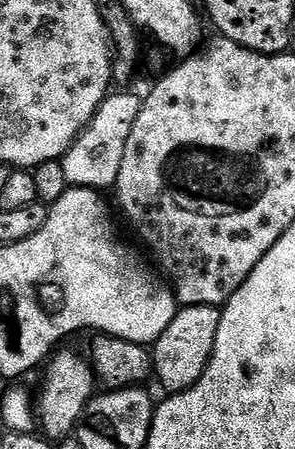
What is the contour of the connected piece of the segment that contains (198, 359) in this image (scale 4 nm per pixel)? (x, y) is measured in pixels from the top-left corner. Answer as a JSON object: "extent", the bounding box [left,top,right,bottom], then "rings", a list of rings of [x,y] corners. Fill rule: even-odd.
{"extent":[153,306,220,395],"rings":[[[184,306],[176,309],[173,324],[169,324],[169,328],[165,328],[165,332],[161,332],[159,339],[153,343],[153,374],[156,379],[159,377],[159,382],[167,389],[168,395],[180,394],[182,390],[191,390],[193,384],[201,380],[213,356],[213,348],[217,344],[220,313],[220,307],[217,306]]]}

